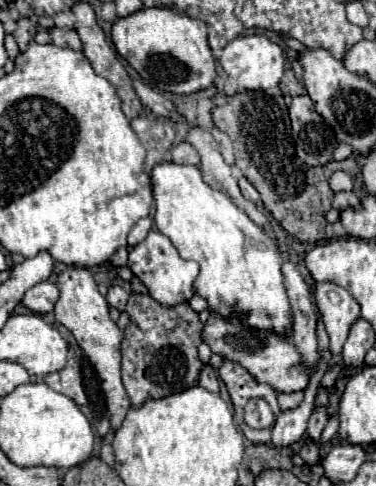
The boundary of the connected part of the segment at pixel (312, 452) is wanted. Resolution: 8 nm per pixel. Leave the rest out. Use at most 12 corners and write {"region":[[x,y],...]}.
{"region":[[305,443],[299,455],[309,465],[319,463],[317,443]]}

